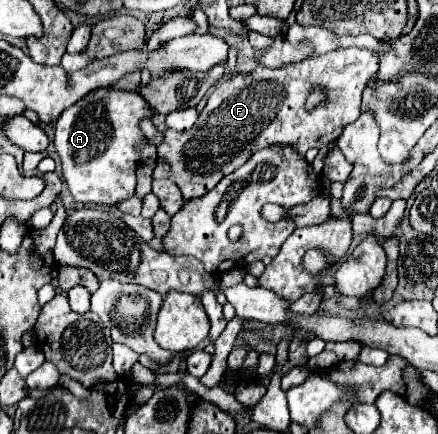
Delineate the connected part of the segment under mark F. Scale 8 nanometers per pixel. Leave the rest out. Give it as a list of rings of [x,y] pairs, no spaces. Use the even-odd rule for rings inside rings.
[[[341,48],[327,52],[323,56],[315,56],[311,60],[293,64],[289,68],[263,68],[257,66],[251,72],[239,72],[231,78],[223,80],[215,86],[213,94],[209,96],[207,106],[199,114],[199,120],[195,128],[189,132],[165,132],[165,142],[159,146],[159,162],[153,172],[153,178],[171,178],[183,192],[187,200],[201,198],[209,190],[213,190],[223,176],[237,170],[249,156],[261,148],[273,146],[273,144],[289,144],[299,154],[305,154],[309,148],[323,148],[329,142],[335,142],[337,136],[341,136],[343,128],[359,118],[359,96],[363,92],[363,84],[371,76],[375,76],[379,70],[379,52],[367,50],[367,48]],[[315,84],[325,84],[329,88],[327,104],[323,108],[315,108],[315,112],[307,112],[303,108],[303,100],[307,100],[307,92]]]

